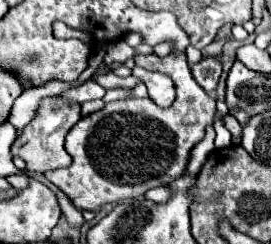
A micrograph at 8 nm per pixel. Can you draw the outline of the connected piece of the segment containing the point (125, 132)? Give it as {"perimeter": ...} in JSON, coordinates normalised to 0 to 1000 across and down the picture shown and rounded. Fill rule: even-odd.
{"perimeter":[[[572,217],[550,225],[506,225],[506,266],[609,299],[646,340],[649,398],[631,439],[579,439],[550,398],[535,406],[483,406],[483,414],[410,414],[373,455],[336,463],[321,480],[299,480],[262,537],[240,561],[240,611],[269,643],[269,668],[255,693],[210,693],[173,701],[166,725],[210,758],[269,832],[284,857],[328,857],[358,865],[387,832],[432,832],[454,816],[535,799],[565,766],[624,758],[638,734],[668,725],[683,701],[683,676],[697,660],[705,611],[749,570],[756,520],[786,512],[801,447],[793,406],[756,381],[756,365],[712,324],[705,283],[690,275],[683,217],[624,217],[616,234],[579,234]]]}

